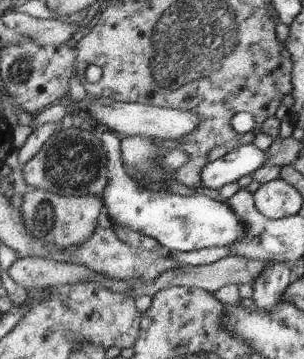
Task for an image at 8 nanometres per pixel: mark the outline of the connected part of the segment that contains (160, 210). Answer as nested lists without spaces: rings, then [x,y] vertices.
[[[109,130],[101,134],[102,144],[108,155],[108,185],[104,187],[102,200],[112,225],[124,227],[131,231],[146,235],[157,240],[161,247],[173,251],[196,251],[203,248],[229,246],[239,237],[244,237],[244,225],[237,219],[227,203],[217,202],[209,194],[195,193],[192,196],[179,196],[167,191],[153,191],[140,185],[139,181],[133,180],[126,174],[122,165],[122,153],[120,152],[121,136],[115,135]]]

